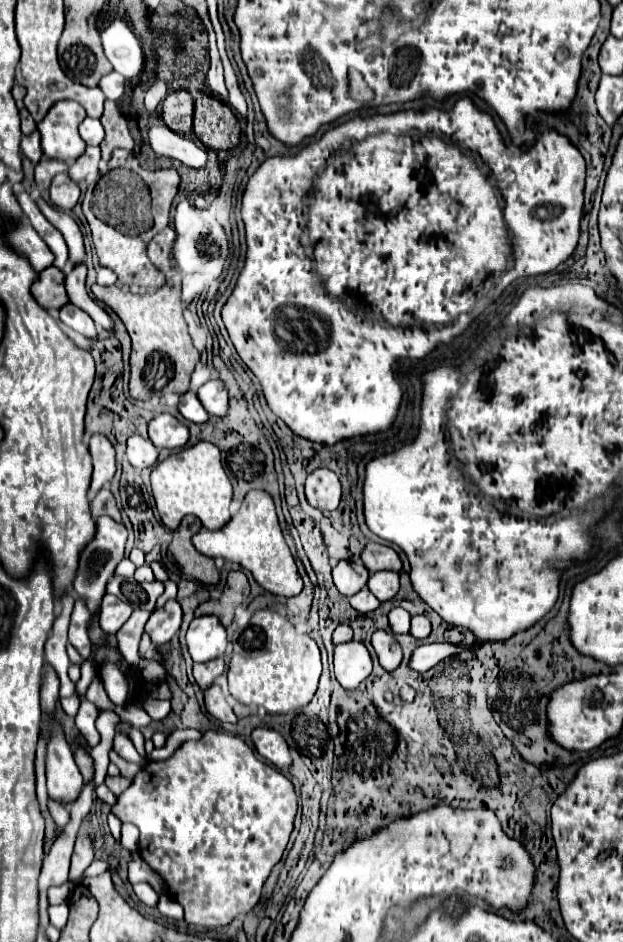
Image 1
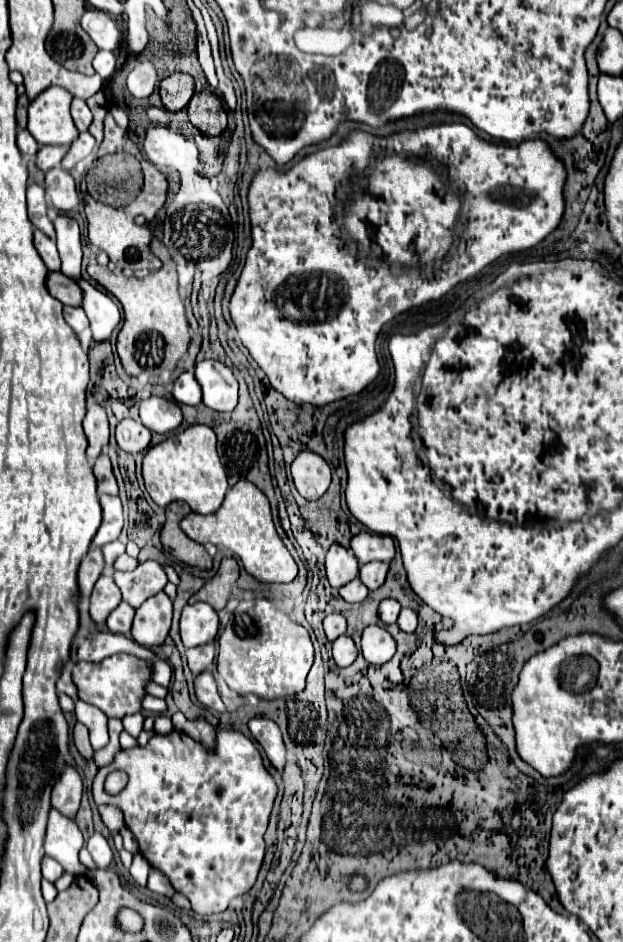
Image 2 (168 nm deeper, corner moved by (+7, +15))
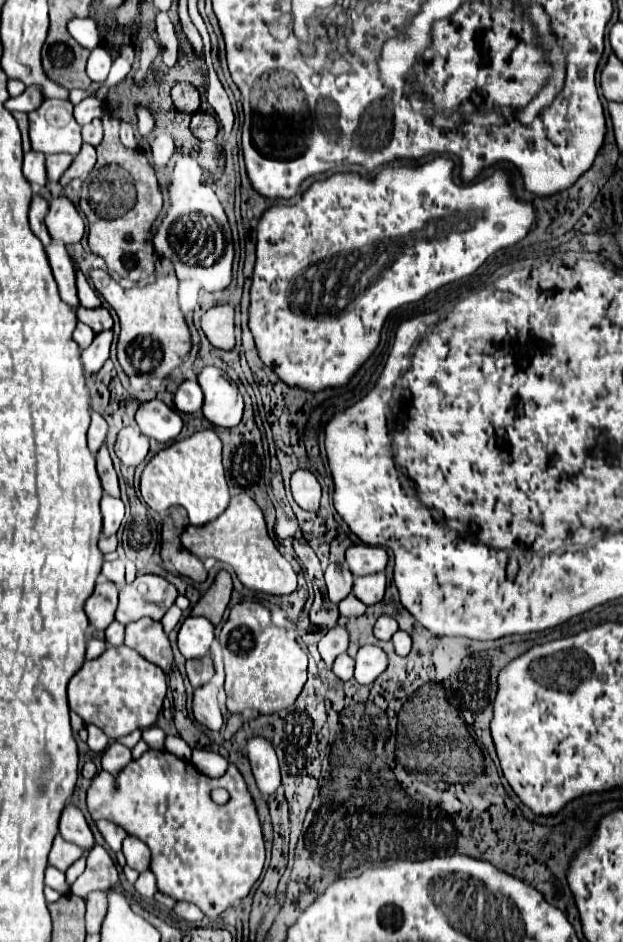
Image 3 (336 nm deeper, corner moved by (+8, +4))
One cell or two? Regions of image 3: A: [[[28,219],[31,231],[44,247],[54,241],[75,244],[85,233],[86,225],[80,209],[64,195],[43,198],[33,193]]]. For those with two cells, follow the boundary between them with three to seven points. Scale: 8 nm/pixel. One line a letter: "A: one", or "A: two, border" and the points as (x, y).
A: two, border (49, 198), (47, 201), (48, 208), (43, 221), (48, 234), (54, 240)

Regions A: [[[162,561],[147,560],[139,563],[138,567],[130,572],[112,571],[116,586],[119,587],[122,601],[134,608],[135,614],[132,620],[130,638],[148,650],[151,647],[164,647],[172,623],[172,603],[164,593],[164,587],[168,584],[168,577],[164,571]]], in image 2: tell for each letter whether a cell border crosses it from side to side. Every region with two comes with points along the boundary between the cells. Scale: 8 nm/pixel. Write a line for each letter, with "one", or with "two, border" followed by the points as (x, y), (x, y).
A: two, border (162, 590), (146, 598), (134, 609)

